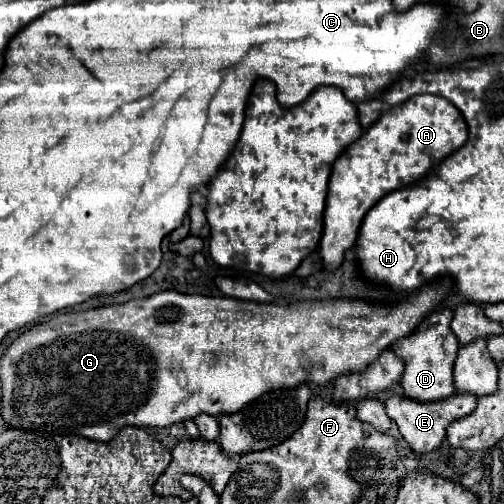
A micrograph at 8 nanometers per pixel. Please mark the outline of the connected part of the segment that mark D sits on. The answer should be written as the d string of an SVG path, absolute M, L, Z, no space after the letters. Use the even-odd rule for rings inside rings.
M449 308L435 312L435 324L423 322L411 336L397 340L391 350L405 362L401 386L411 400L445 400L455 392L453 364L459 352L459 340L451 330L453 312Z

